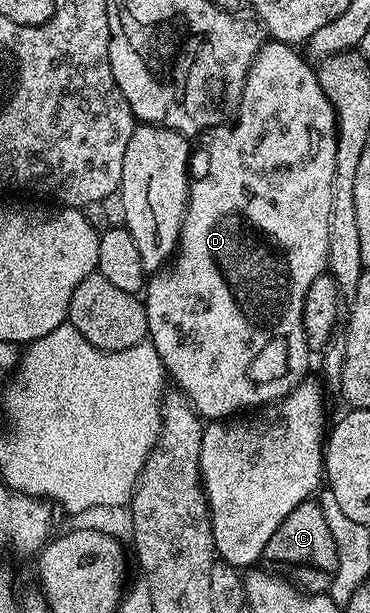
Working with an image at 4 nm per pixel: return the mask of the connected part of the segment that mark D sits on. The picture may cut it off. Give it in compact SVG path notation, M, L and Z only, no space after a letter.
M272 39L259 45L259 53L253 58L243 83L243 93L237 109L239 121L232 128L224 127L212 135L216 136L207 148L207 173L200 180L190 181L187 212L183 215L183 228L179 231L179 247L175 250L173 263L166 270L152 275L145 284L142 302L147 311L149 342L161 358L164 373L170 379L171 376L175 379L174 387L187 397L188 402L207 422L231 418L223 416L231 416L242 408L262 409L264 406L274 405L289 395L308 375L309 349L303 329L303 303L305 294L309 294L309 286L313 286L315 279L328 271L329 218L333 206L333 174L337 166L337 138L335 111L329 98L325 98L325 90L321 90L318 71L312 65L310 68L307 63L308 57L298 47Z

